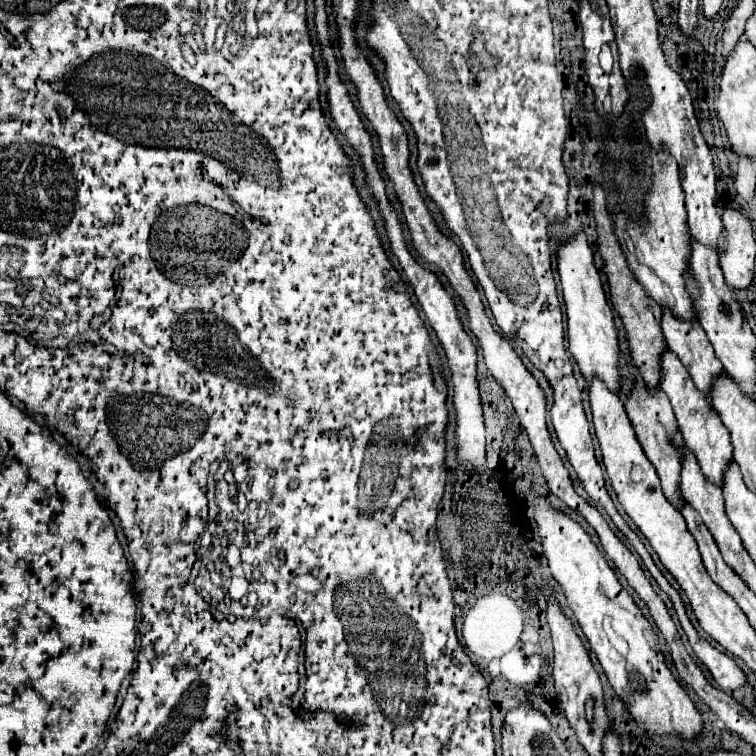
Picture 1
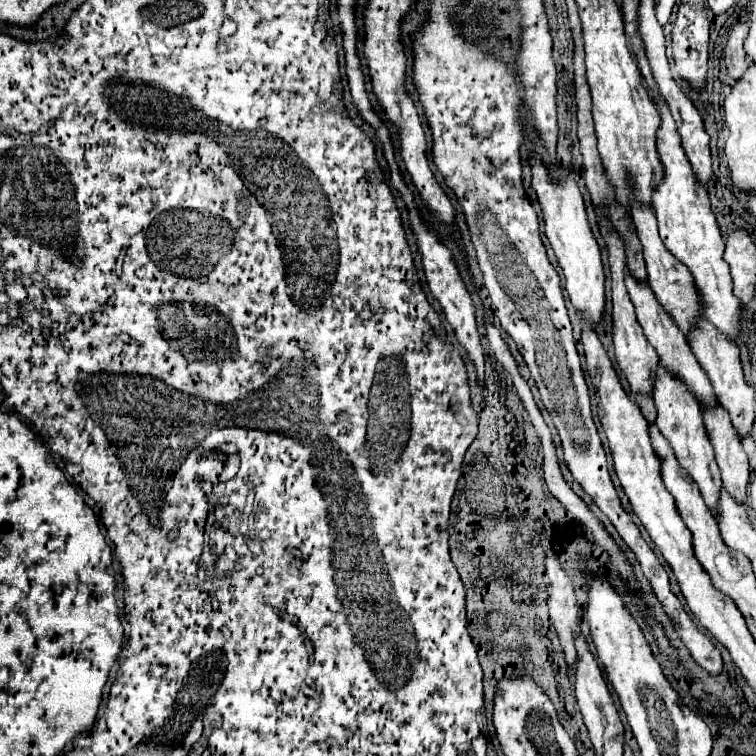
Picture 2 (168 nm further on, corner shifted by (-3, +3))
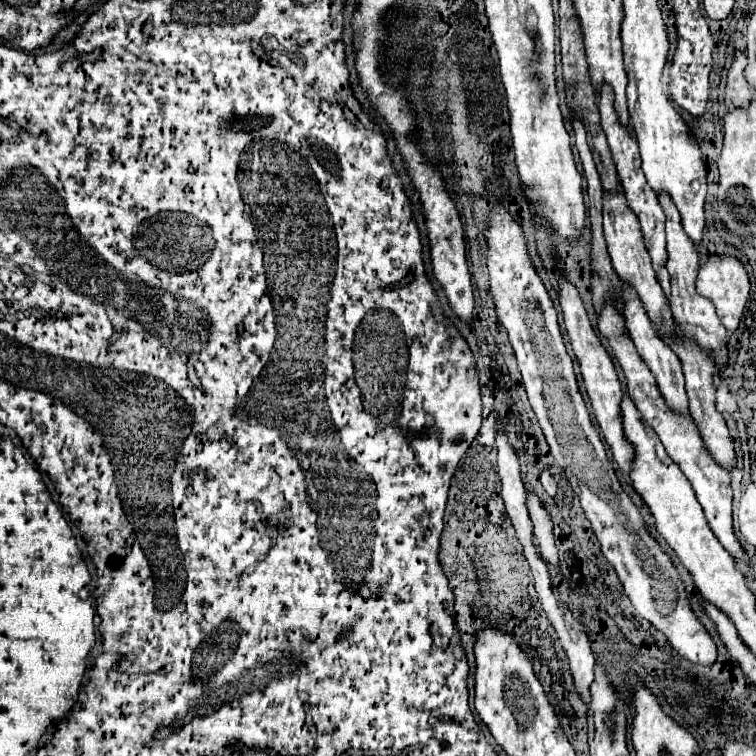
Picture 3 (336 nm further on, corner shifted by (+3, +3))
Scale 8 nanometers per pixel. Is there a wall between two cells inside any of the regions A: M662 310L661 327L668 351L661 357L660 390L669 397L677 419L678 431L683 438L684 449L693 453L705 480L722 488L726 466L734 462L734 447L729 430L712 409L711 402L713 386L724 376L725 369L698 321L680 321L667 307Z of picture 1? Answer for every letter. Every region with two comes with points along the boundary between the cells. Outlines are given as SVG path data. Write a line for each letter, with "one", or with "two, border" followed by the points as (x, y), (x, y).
A: two, border (668, 350), (678, 358), (688, 372), (694, 386), (710, 403)

